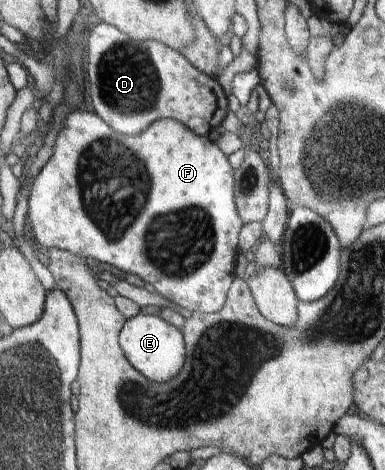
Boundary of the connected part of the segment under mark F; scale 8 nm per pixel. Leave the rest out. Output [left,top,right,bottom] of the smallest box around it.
[29,109,246,314]

